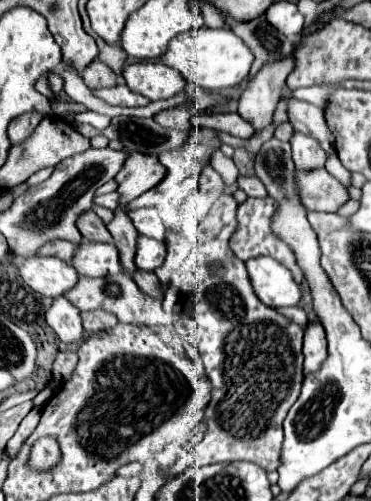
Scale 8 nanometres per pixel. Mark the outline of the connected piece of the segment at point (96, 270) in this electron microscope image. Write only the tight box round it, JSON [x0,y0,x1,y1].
[73,241,121,277]

